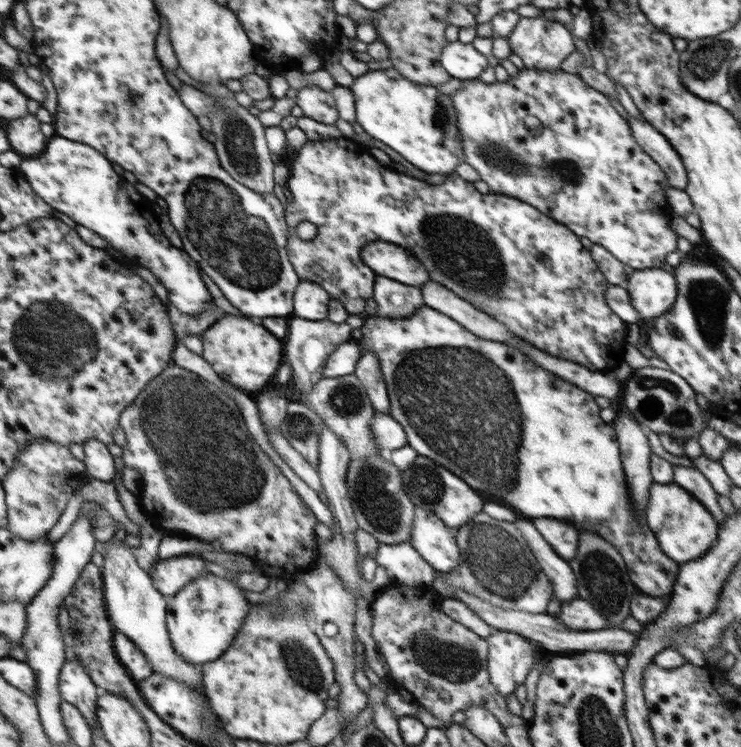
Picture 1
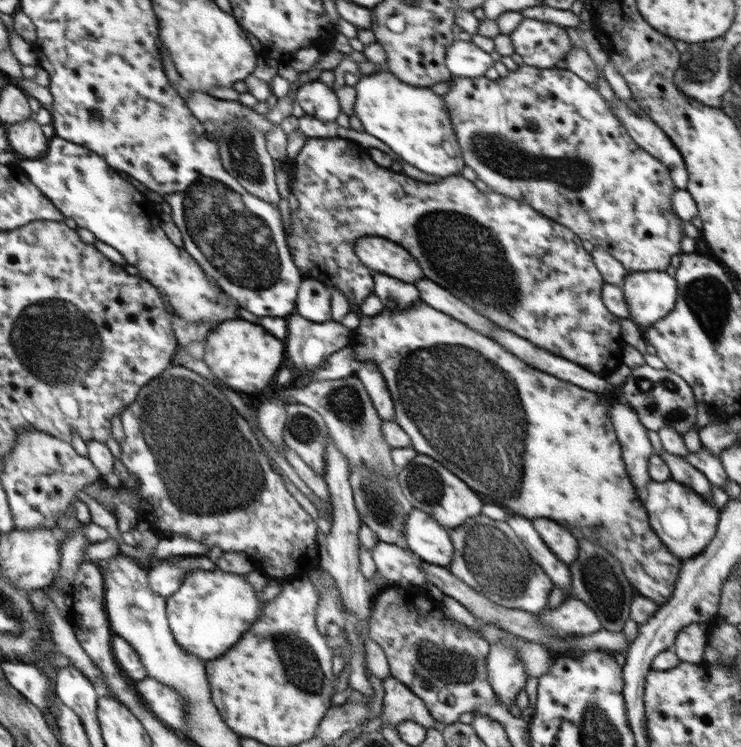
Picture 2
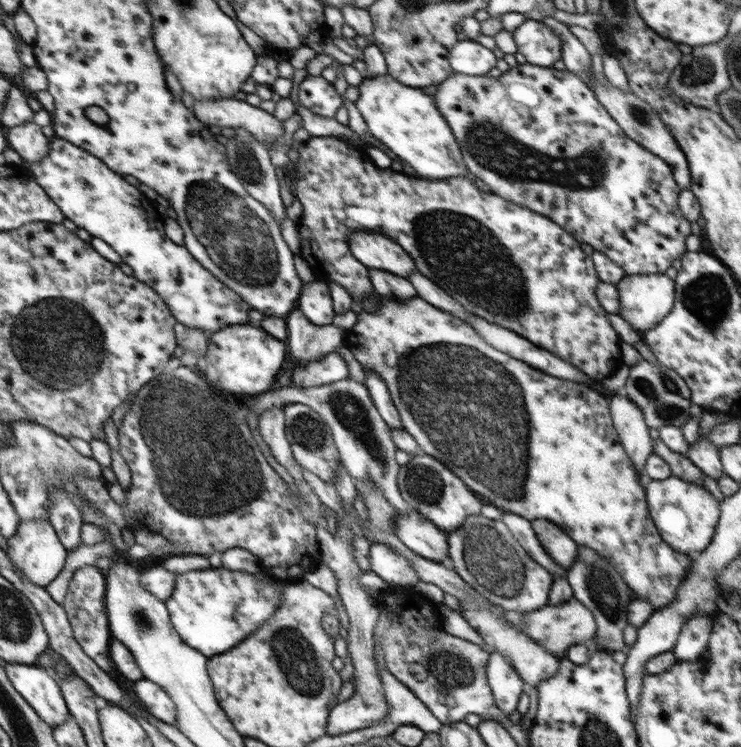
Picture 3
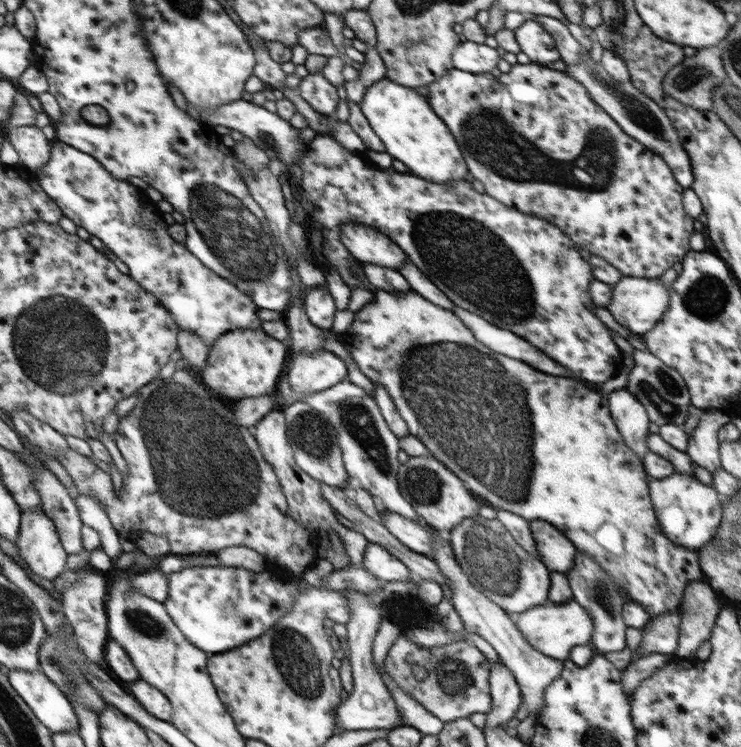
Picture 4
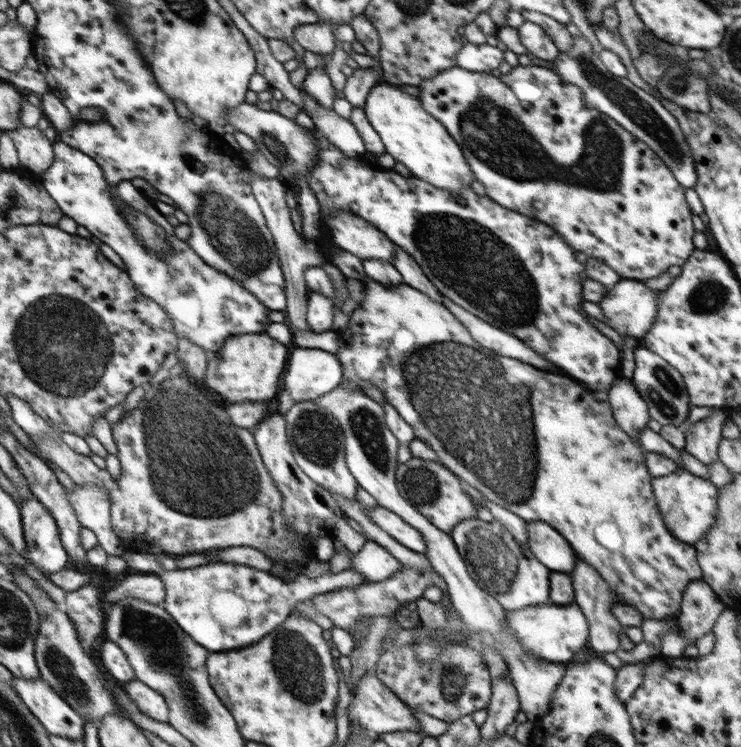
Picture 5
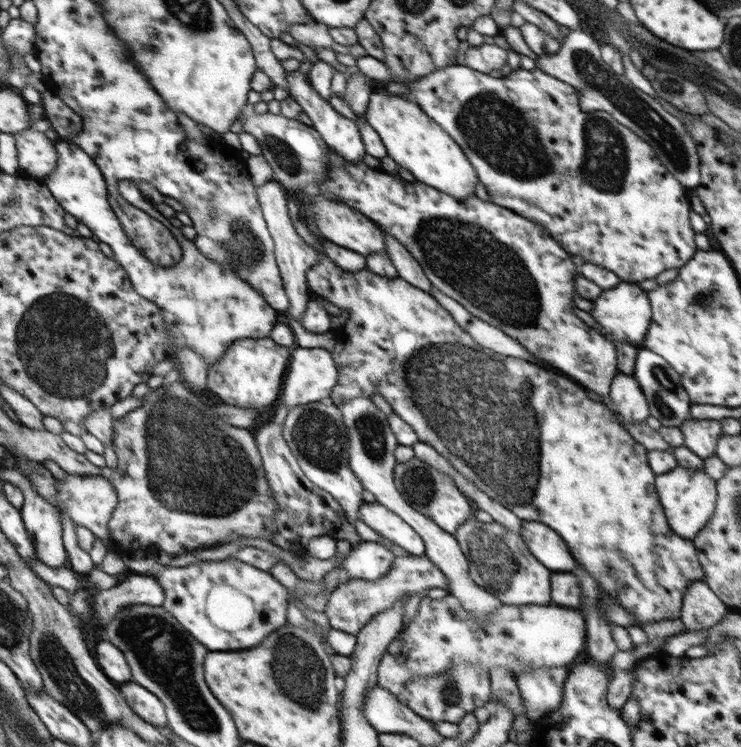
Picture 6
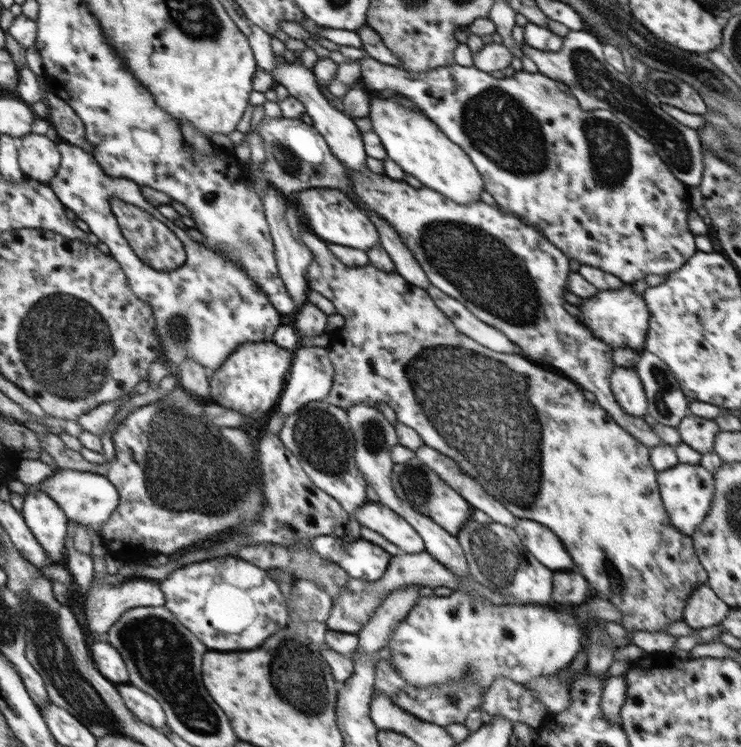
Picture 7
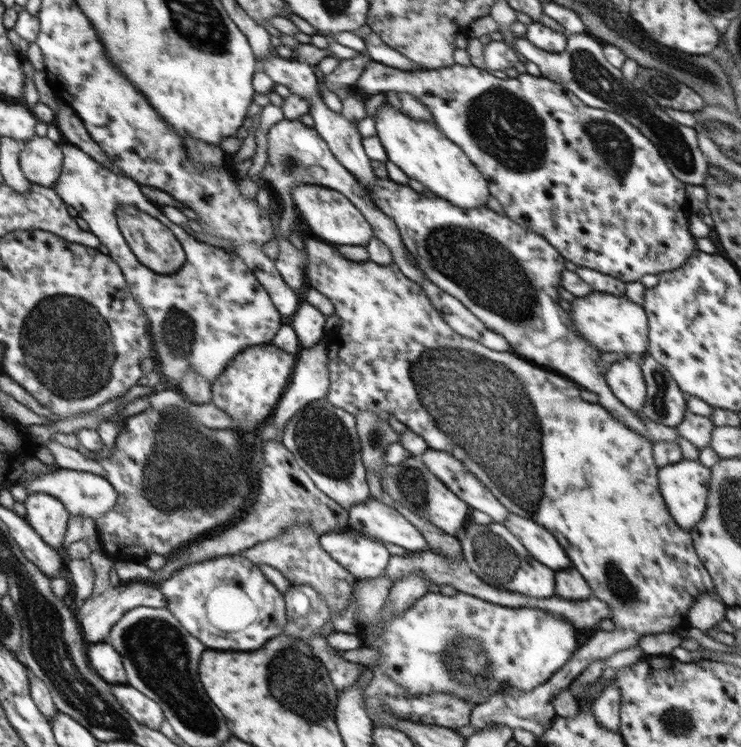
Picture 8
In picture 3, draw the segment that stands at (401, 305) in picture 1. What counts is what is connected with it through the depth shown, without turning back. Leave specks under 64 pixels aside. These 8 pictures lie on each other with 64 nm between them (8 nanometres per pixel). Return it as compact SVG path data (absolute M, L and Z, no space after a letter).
M368 269L374 292L382 297L408 300L417 296L414 285L407 279L391 272Z

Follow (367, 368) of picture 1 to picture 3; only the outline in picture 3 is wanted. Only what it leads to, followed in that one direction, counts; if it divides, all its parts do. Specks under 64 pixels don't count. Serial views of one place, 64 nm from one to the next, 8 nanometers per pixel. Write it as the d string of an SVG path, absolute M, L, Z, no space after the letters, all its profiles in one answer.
M364 370L366 389L369 390L369 395L374 401L375 407L378 409L380 416L386 421L390 428L403 429L402 419L400 418L398 409L393 403L391 394L386 387L386 384L378 374Z

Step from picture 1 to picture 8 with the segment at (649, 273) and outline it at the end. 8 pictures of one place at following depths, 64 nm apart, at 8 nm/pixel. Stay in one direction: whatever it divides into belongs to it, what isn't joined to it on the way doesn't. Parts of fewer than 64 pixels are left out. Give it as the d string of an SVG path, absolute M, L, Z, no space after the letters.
M592 291L574 298L571 321L575 329L591 346L601 352L623 352L631 356L644 356L649 349L649 324L643 305L634 302L627 294L616 296L608 292Z

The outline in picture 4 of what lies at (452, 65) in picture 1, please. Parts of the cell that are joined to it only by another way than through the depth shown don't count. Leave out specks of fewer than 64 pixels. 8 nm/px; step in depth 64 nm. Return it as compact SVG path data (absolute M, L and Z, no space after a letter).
M461 42L452 55L453 67L472 74L490 73L500 62L496 48L475 42Z

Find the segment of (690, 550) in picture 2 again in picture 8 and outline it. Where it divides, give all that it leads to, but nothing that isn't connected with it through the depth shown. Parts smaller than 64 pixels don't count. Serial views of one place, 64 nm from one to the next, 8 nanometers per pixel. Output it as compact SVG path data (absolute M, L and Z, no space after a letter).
M682 459L680 462L660 467L657 470L659 489L670 514L681 529L690 532L701 520L706 510L711 469L698 460Z

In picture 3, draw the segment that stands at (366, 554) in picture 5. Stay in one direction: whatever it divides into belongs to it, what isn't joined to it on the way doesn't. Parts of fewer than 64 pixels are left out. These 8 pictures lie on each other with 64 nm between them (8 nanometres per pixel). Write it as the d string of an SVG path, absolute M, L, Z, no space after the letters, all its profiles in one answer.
M371 543L369 559L371 570L392 586L408 587L420 582L418 573L410 566L408 560L385 544Z

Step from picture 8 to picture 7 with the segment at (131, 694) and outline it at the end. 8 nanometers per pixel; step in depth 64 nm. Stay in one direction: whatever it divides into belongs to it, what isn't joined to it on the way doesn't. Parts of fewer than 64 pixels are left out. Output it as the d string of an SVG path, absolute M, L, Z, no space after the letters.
M131 683L116 684L115 687L124 704L140 721L158 730L166 725L167 719L158 699L152 698L152 696L146 694L146 691L140 690Z

